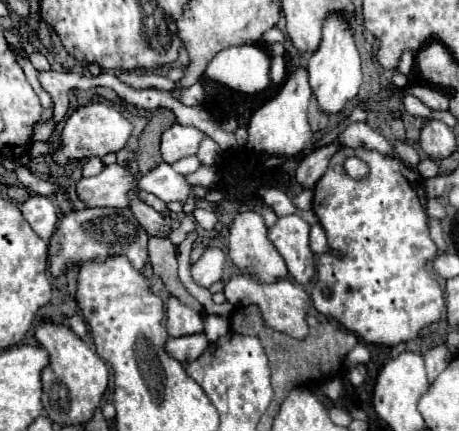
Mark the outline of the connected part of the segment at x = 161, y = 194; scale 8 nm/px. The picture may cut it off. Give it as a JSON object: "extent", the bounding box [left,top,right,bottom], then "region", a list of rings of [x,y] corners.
{"extent":[136,163,190,203],"region":[[[160,163],[146,175],[136,173],[136,181],[138,181],[140,189],[156,195],[158,199],[162,199],[166,203],[168,201],[186,201],[190,195],[190,185],[186,183],[186,179],[166,163]]]}

